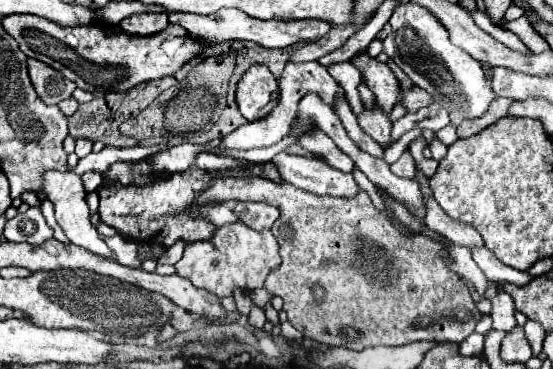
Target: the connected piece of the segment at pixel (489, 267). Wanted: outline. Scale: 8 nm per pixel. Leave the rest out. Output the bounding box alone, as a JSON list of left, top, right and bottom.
[471,247,533,285]

